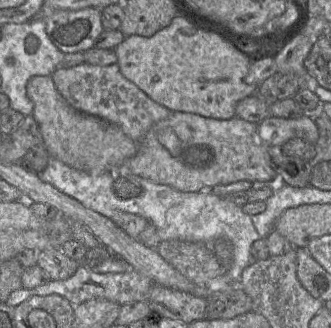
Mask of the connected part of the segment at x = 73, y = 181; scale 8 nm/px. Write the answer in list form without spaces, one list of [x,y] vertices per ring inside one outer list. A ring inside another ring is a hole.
[[[50,157],[48,165],[38,177],[42,182],[51,184],[60,192],[79,201],[85,208],[93,210],[109,219],[114,212],[122,211],[141,216],[149,221],[159,232],[160,243],[167,240],[182,240],[211,246],[216,240],[227,240],[233,247],[233,263],[228,272],[228,278],[233,284],[240,284],[242,272],[256,262],[251,254],[254,241],[260,239],[251,216],[245,214],[241,207],[225,198],[208,191],[182,192],[167,185],[153,183],[133,174],[117,177],[117,169],[111,169],[101,174],[90,174],[76,170],[54,157]]]

